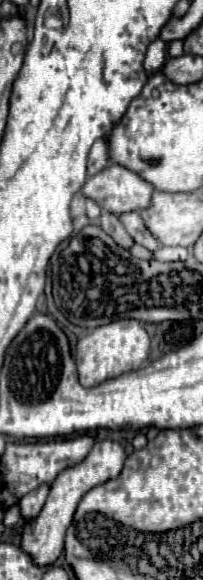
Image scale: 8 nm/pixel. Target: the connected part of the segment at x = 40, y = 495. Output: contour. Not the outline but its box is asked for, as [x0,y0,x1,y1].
[18,485,50,521]

